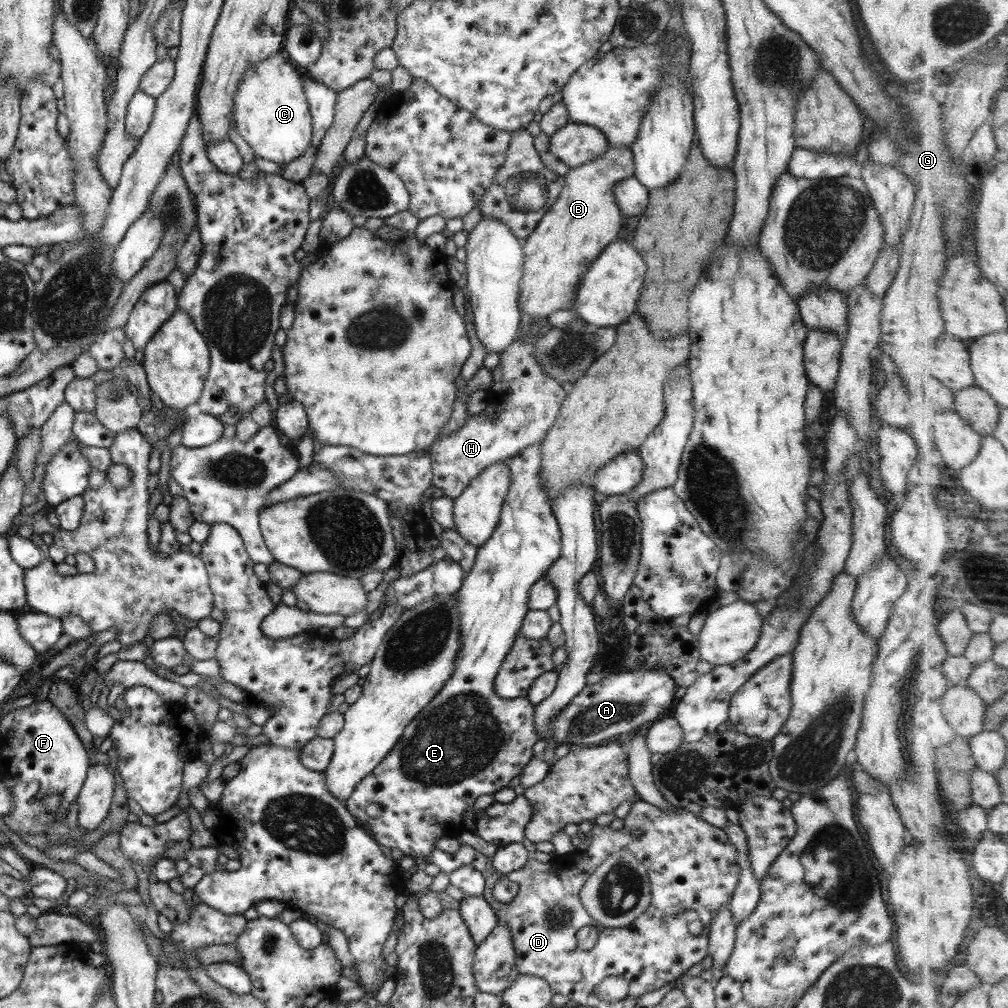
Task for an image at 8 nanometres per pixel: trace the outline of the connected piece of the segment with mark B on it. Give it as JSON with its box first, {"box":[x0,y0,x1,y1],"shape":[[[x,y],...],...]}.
{"box":[517,145,633,320],"shape":[[[625,145],[609,147],[581,166],[563,175],[559,197],[539,219],[533,232],[522,243],[523,263],[517,310],[538,320],[557,310],[574,306],[577,284],[593,260],[621,228],[622,214],[613,197],[613,184],[633,177],[631,149]]]}

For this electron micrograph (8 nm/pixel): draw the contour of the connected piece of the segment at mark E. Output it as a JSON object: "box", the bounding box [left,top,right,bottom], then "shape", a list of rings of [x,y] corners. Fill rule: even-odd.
{"box":[343,442,560,862],"shape":[[[541,442],[529,445],[529,447],[525,447],[525,449],[521,450],[519,454],[505,461],[509,470],[509,487],[501,506],[501,514],[499,515],[497,527],[493,530],[491,537],[484,544],[477,547],[475,562],[473,566],[471,566],[471,570],[464,574],[459,588],[460,590],[457,592],[459,650],[457,650],[457,658],[455,658],[455,662],[453,662],[453,672],[449,674],[449,678],[447,682],[441,686],[441,690],[438,690],[437,694],[434,694],[433,698],[429,700],[429,702],[415,715],[415,718],[403,729],[403,734],[393,749],[389,750],[382,758],[382,761],[378,762],[377,766],[375,766],[369,774],[366,774],[357,782],[349,798],[343,802],[347,812],[355,819],[355,822],[360,827],[363,827],[363,830],[369,833],[377,844],[382,844],[390,849],[398,848],[401,850],[403,856],[423,858],[425,862],[429,862],[429,851],[435,847],[434,844],[438,838],[447,837],[458,839],[461,832],[465,831],[465,828],[469,826],[469,823],[462,817],[465,808],[471,807],[477,796],[481,796],[481,794],[491,795],[498,790],[508,788],[511,778],[519,775],[521,768],[523,768],[533,756],[532,747],[538,742],[538,736],[536,736],[535,729],[533,729],[534,706],[525,699],[507,702],[506,699],[497,696],[495,690],[493,690],[493,681],[495,680],[495,675],[499,670],[503,658],[505,658],[505,655],[509,652],[513,644],[513,640],[515,640],[517,631],[522,624],[523,616],[528,612],[527,602],[529,586],[536,580],[541,579],[545,570],[547,570],[547,568],[553,564],[553,560],[559,556],[560,531],[554,514],[552,513],[552,508],[548,503],[548,497],[546,490],[544,490],[542,479],[540,478],[541,449],[539,448],[541,448]],[[371,802],[377,802],[385,812],[381,812],[377,818],[369,818],[365,812],[357,812],[357,810],[363,810],[363,808],[365,808],[367,804],[371,804]]]}

